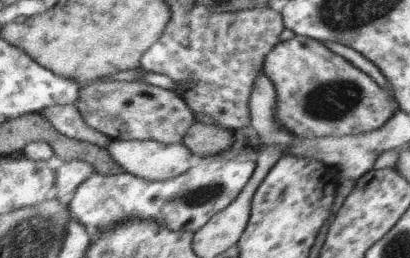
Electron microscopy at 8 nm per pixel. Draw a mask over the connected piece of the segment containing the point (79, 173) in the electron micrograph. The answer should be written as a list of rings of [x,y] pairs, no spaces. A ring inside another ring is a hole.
[[[68,160],[68,162],[56,163],[54,186],[58,188],[56,199],[72,194],[76,191],[86,178],[96,173],[94,166],[80,160]]]

